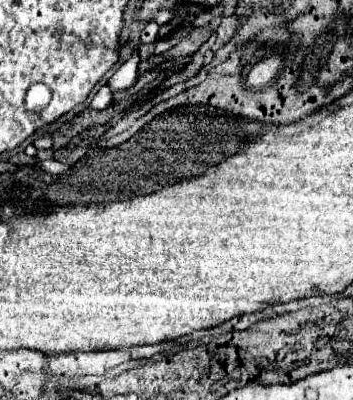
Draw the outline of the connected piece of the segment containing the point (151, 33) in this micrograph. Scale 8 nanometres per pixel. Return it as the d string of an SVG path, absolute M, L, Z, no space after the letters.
M155 21L148 22L141 34L141 41L145 44L156 42L159 28L160 26Z

